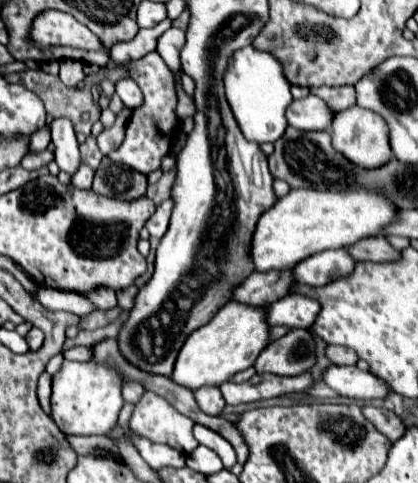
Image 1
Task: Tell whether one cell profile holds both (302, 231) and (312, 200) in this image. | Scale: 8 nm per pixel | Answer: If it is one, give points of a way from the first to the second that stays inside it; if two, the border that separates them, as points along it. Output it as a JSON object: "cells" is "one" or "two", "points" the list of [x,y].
{"cells":"one","points":[[306,216]]}

